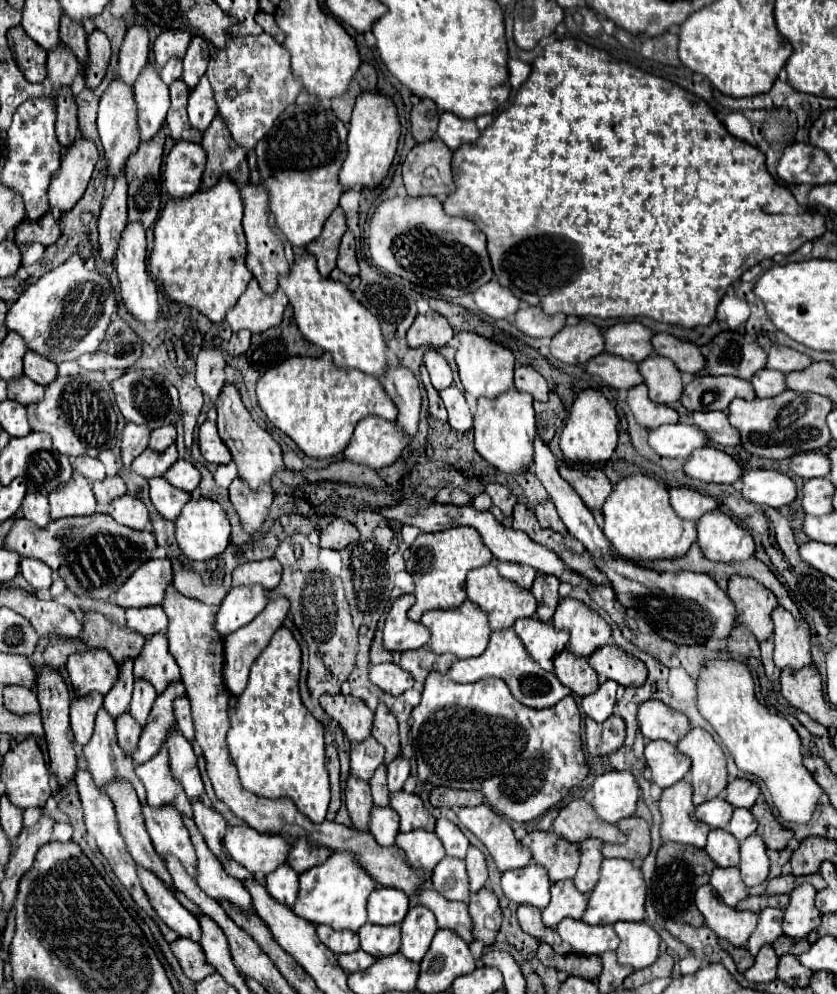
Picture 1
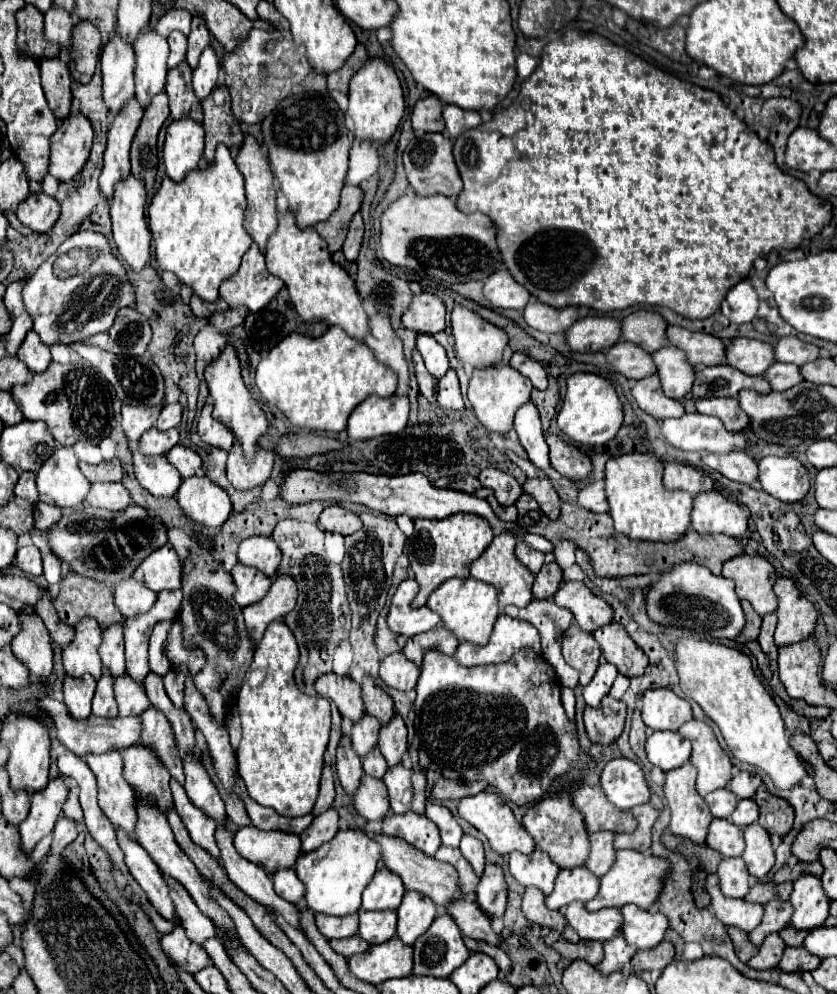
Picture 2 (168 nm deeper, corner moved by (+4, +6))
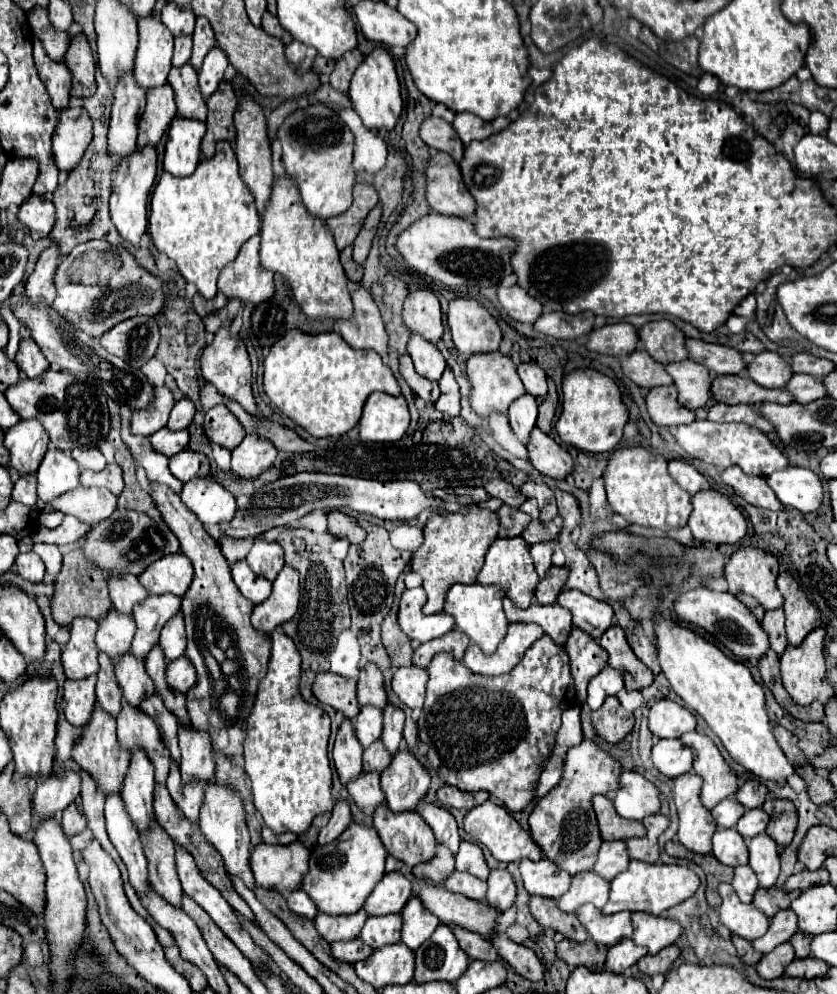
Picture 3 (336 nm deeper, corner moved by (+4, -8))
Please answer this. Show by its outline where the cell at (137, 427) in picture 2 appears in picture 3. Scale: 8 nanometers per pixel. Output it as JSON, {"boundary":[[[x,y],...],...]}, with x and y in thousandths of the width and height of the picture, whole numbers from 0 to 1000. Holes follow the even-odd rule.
{"boundary":[[[198,386],[184,388],[184,392],[186,392],[186,400],[182,400],[182,408],[177,408],[177,412],[162,412],[158,416],[158,435],[160,437],[179,439],[179,437],[189,435],[191,431],[196,431],[201,425],[203,412],[208,408],[205,392]]]}

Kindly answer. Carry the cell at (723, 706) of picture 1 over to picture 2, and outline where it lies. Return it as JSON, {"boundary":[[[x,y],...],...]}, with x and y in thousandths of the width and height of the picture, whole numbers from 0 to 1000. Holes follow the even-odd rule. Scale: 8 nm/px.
{"boundary":[[[812,642],[808,648],[808,672],[820,702],[832,704],[841,718],[858,728],[872,757],[884,767],[913,775],[930,795],[944,795],[958,789],[965,781],[961,767],[946,755],[930,710],[903,682],[891,658],[834,642]]]}

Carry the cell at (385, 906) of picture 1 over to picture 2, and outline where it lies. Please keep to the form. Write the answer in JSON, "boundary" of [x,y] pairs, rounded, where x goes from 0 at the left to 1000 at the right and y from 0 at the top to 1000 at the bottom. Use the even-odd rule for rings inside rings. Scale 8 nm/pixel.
{"boundary":[[[452,875],[432,899],[432,915],[473,915],[483,901],[483,889],[471,877]]]}

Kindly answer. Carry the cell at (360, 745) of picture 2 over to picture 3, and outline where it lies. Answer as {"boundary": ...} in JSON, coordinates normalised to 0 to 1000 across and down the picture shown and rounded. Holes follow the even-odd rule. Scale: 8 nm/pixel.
{"boundary":[[[432,710],[430,718],[423,722],[423,732],[430,748],[440,753],[456,738],[456,714],[449,714],[449,710]]]}

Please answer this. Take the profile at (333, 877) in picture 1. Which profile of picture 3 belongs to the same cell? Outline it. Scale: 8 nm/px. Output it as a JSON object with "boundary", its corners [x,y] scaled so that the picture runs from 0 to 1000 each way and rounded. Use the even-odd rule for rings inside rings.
{"boundary":[[[421,827],[401,847],[394,847],[392,851],[378,851],[373,855],[370,875],[363,881],[361,895],[380,909],[385,918],[421,920],[435,911],[447,891],[456,885],[461,877],[461,859],[464,857],[459,855],[447,831]]]}

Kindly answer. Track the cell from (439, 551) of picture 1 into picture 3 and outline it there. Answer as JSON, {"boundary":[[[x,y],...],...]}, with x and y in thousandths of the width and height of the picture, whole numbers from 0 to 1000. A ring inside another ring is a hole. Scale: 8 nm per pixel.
{"boundary":[[[569,507],[559,509],[557,515],[530,515],[516,519],[507,529],[507,547],[492,557],[492,573],[507,581],[507,594],[511,606],[507,618],[528,616],[533,596],[545,586],[566,588],[569,579],[578,567],[583,549],[595,541],[595,519],[588,513],[576,513]]]}

